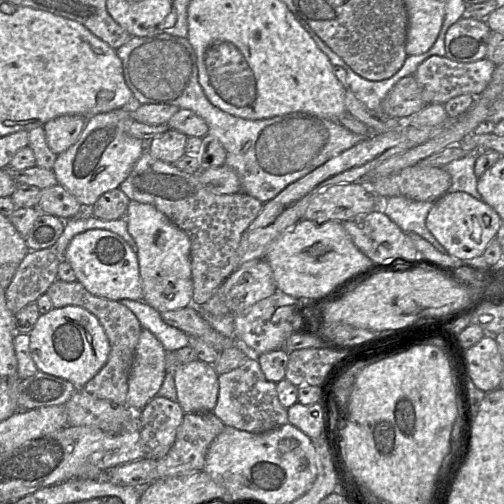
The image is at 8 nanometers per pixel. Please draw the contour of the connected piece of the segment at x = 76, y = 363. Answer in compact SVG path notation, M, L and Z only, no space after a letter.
M79 306L53 308L40 315L30 335L30 353L37 369L82 389L105 365L110 354L108 337L95 315Z

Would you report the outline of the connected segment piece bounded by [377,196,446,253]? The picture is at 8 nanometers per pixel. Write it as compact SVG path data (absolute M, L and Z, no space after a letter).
M402 196L378 198L377 209L385 213L405 233L416 233L433 245L438 251L446 253L426 227L426 217L434 203L415 201Z

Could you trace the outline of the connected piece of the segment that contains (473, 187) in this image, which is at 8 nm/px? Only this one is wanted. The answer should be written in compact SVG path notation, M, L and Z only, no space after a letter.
M471 154L451 161L443 166L451 177L449 192L466 192L478 200L482 200L477 190L477 176L474 173L474 163L476 157Z

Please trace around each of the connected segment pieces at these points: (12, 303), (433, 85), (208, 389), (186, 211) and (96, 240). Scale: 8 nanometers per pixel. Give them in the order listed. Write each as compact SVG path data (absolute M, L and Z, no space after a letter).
M48 249L29 251L19 263L15 276L5 289L6 304L16 315L29 303L34 303L57 277L60 264L56 250Z
M430 56L424 60L413 74L422 89L425 104L444 104L448 100L462 95L478 96L489 84L496 65L486 57L470 63L461 63L448 59L446 56Z
M196 359L179 366L173 379L177 402L185 413L213 410L219 392L218 374L213 364Z
M146 150L134 164L129 176L119 187L131 201L154 206L189 237L191 243L191 276L193 282L191 305L195 307L201 307L206 303L220 285L240 267L237 249L241 236L258 216L263 207L262 202L243 192L217 195L207 191L200 182L199 174L200 172L183 172L173 164L153 158L148 150Z
M93 229L76 235L66 249L64 261L71 265L77 281L95 296L113 301L143 300L137 254L114 232Z

